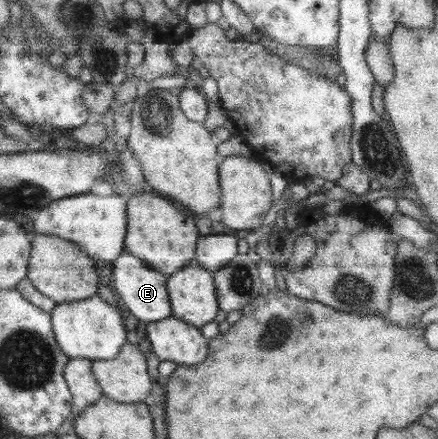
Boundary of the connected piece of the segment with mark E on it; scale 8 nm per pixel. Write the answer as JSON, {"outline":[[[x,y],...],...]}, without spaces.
{"outline":[[[124,252],[115,261],[115,287],[124,303],[127,303],[129,312],[141,321],[162,322],[174,316],[168,291],[168,278],[169,276],[163,272],[155,271],[146,260],[128,252]]]}

